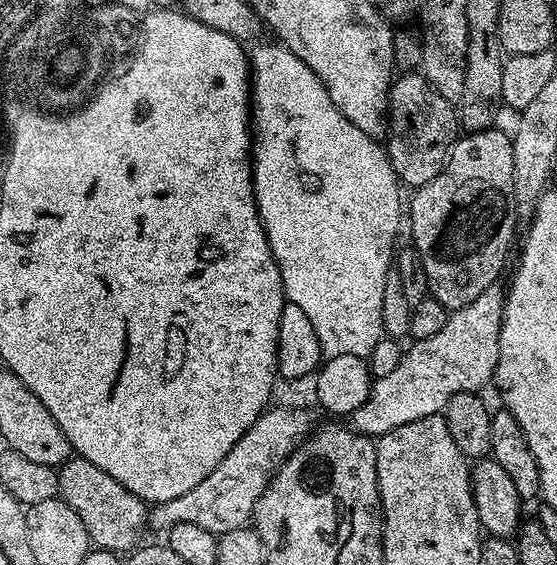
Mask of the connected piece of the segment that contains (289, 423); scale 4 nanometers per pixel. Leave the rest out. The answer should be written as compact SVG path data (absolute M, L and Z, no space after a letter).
M272 405L254 421L254 425L240 438L238 445L222 457L218 469L206 477L206 481L194 485L190 493L182 493L174 501L155 504L150 511L150 523L167 529L176 523L199 525L219 537L230 529L245 526L253 518L256 502L268 488L277 469L291 457L305 438L312 434L314 422L308 411L300 407L276 407Z

